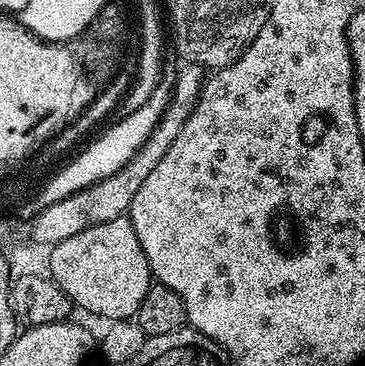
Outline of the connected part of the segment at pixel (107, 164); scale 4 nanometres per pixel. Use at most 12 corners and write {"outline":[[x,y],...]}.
{"outline":[[165,41],[162,73],[139,110],[121,115],[38,192],[52,206],[111,177],[159,124],[180,67]]}

